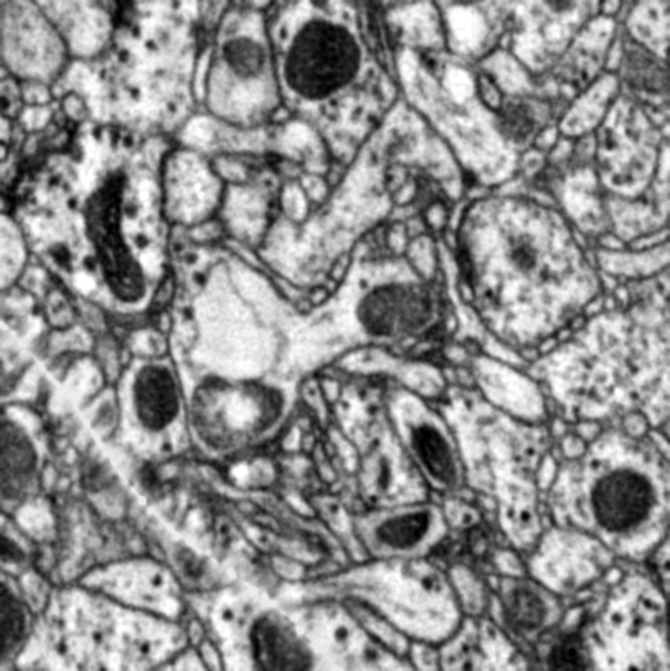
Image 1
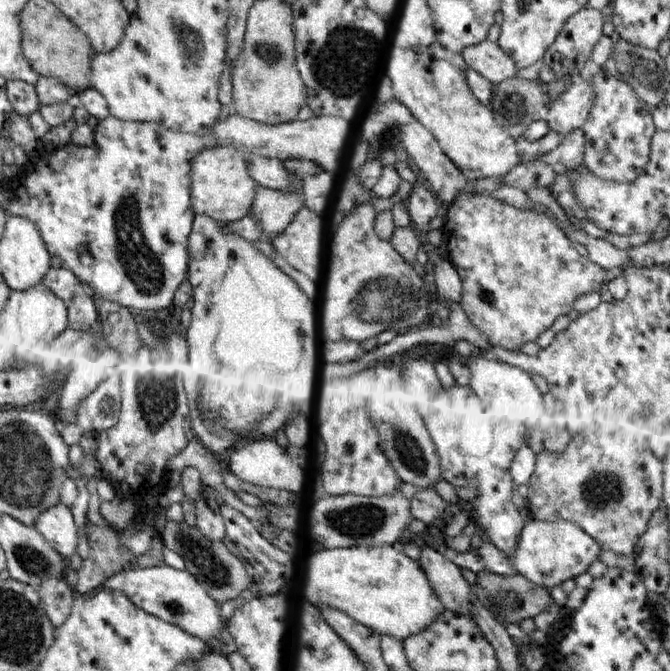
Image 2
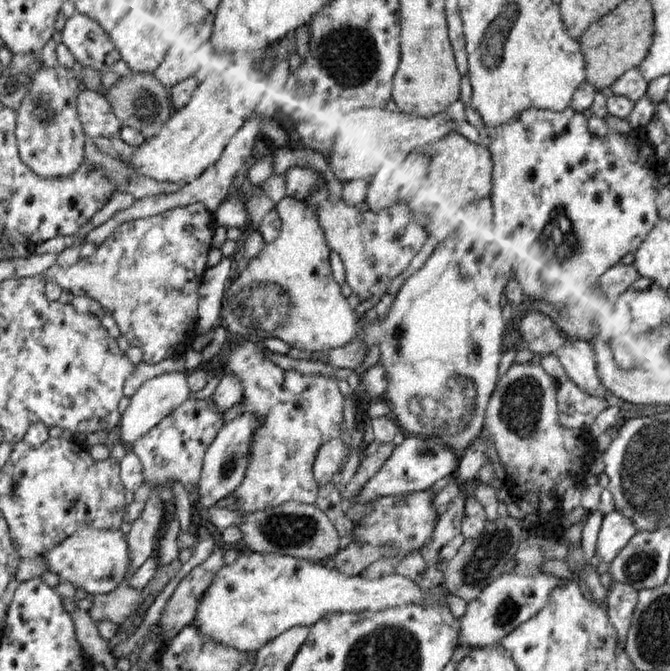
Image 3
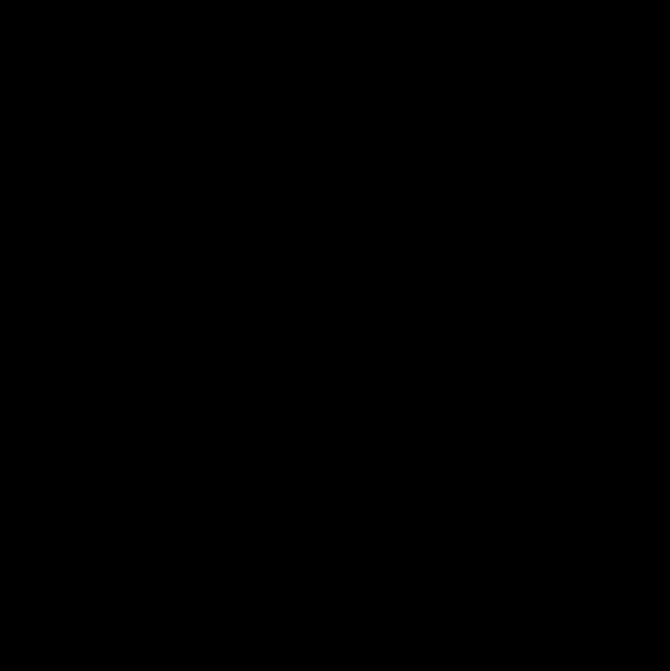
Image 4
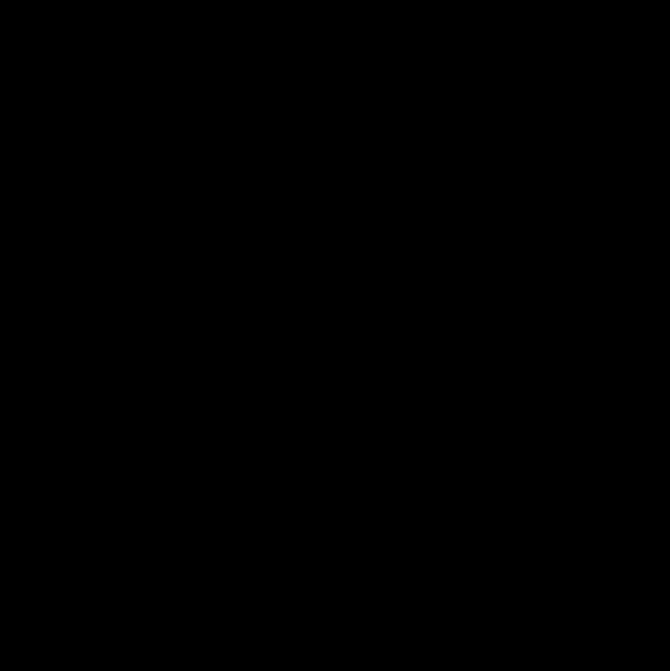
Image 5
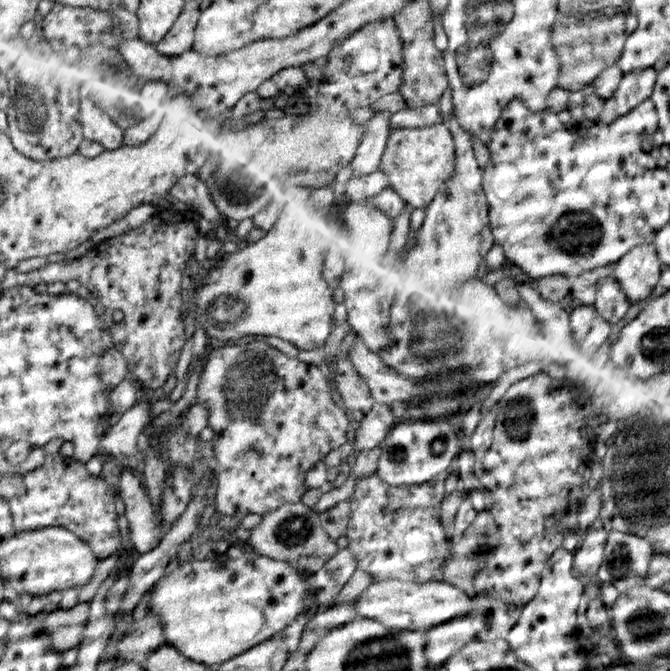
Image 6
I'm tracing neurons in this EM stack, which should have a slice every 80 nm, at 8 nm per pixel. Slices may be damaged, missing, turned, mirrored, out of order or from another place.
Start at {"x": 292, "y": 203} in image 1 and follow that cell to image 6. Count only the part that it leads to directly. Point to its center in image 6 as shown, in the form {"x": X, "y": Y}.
{"x": 378, "y": 130}

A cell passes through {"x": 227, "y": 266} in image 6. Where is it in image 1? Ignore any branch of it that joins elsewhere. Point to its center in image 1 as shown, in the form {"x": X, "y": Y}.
{"x": 230, "y": 325}

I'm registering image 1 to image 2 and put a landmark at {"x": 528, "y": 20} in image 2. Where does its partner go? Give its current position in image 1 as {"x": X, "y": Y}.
{"x": 543, "y": 28}

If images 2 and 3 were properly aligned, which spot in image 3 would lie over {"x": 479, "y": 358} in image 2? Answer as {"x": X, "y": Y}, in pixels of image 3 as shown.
{"x": 188, "y": 363}

